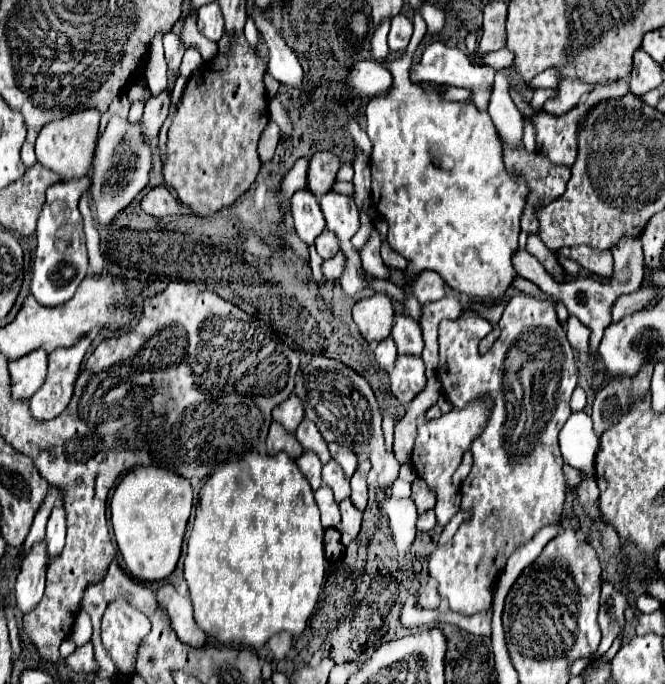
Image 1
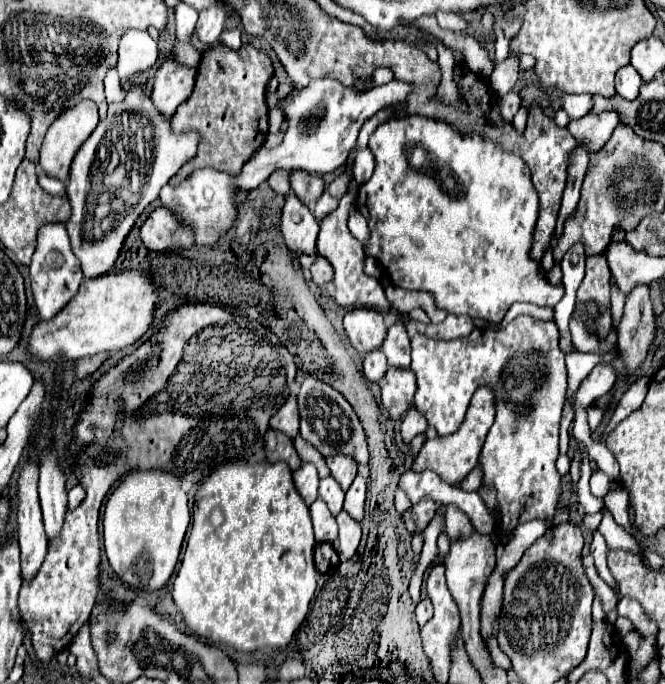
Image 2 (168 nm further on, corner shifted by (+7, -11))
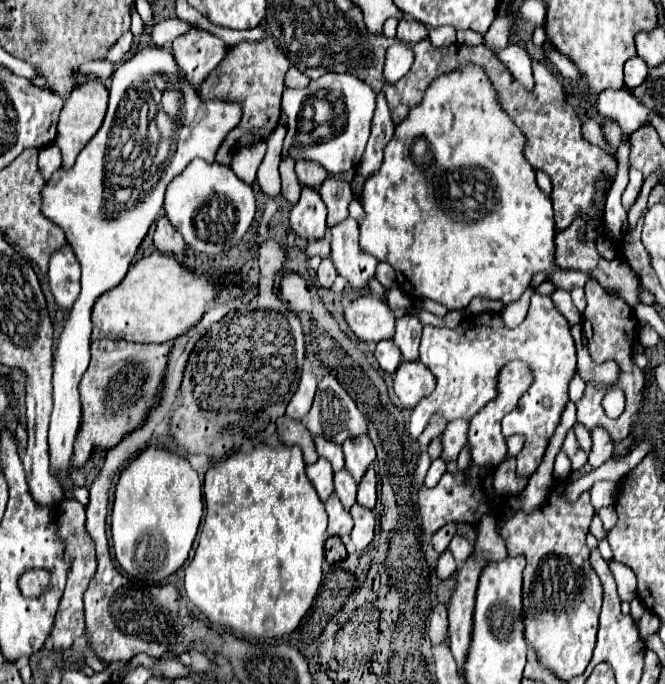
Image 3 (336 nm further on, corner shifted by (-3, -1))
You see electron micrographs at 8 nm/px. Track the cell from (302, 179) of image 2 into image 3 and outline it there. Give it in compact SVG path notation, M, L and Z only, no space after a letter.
M300 160L300 162L296 162L296 176L298 176L302 186L310 186L310 188L318 190L322 186L322 182L326 180L328 172L316 162Z

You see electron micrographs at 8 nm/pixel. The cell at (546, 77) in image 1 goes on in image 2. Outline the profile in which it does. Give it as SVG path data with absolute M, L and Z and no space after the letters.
M554 88L554 92L562 98L564 110L570 114L570 118L582 118L592 110L592 94L564 94L558 88Z

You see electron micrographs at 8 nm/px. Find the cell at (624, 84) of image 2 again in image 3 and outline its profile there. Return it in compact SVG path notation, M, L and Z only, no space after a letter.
M634 56L630 58L626 64L624 64L624 84L626 88L636 88L644 82L648 74L648 66L646 62L640 58L640 56Z

